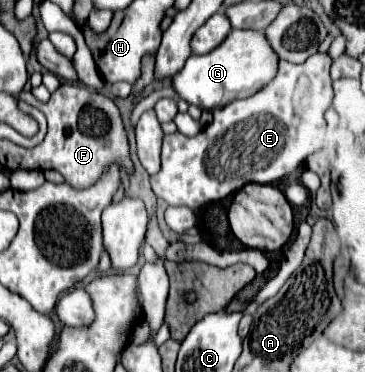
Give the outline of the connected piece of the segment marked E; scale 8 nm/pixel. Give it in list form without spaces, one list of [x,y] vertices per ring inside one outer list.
[[[315,53],[305,63],[291,63],[279,59],[277,75],[269,81],[269,85],[265,85],[251,97],[235,99],[225,107],[215,109],[213,121],[205,125],[195,137],[187,137],[181,133],[165,135],[161,145],[161,171],[157,175],[151,175],[153,193],[165,199],[169,205],[199,209],[205,203],[229,197],[247,183],[273,183],[293,173],[305,161],[307,155],[323,147],[325,139],[323,115],[333,101],[329,67],[331,59],[325,53]]]

